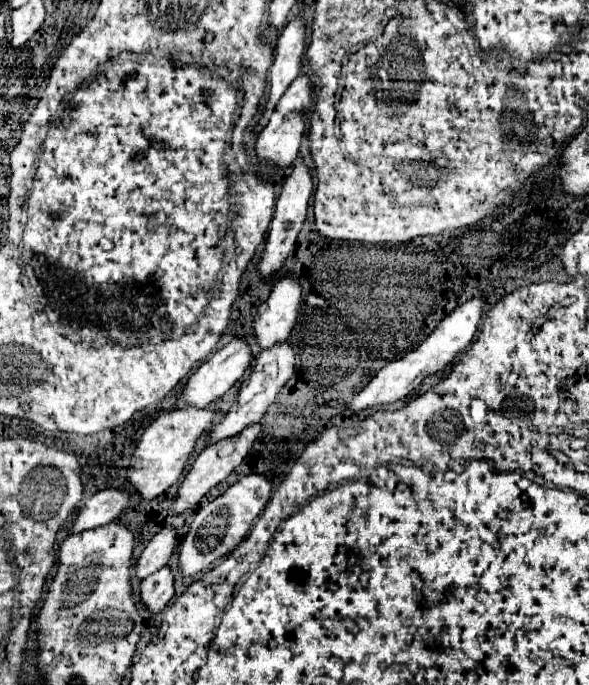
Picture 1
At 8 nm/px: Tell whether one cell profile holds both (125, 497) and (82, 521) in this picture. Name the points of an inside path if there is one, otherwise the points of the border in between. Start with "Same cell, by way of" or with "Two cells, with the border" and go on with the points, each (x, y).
Same cell, by way of (103, 516)

